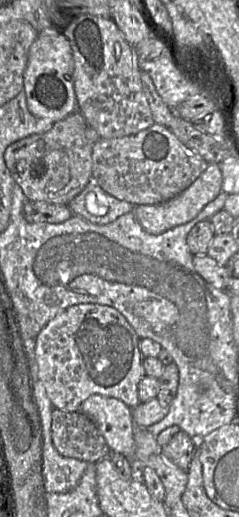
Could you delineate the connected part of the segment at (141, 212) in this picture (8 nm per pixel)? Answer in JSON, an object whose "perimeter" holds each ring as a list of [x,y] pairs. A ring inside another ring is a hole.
{"perimeter":[[[210,163],[200,176],[174,198],[159,204],[137,205],[135,216],[149,234],[158,235],[194,219],[198,213],[222,192],[222,173],[219,164]]]}

